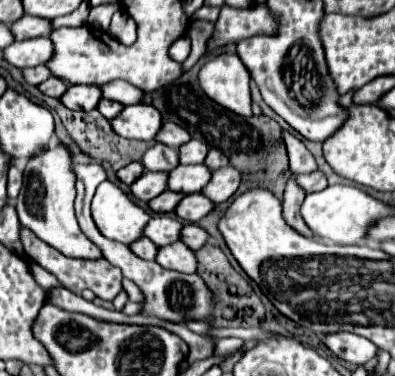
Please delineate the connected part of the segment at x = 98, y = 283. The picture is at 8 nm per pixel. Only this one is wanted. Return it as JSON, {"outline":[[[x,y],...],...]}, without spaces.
{"outline":[[[22,229],[22,243],[24,243],[24,249],[28,253],[28,257],[42,265],[46,271],[50,271],[52,275],[58,277],[60,283],[64,283],[70,291],[74,293],[80,293],[84,289],[90,289],[96,293],[96,297],[100,299],[106,299],[106,301],[112,301],[120,291],[122,291],[122,275],[120,275],[120,269],[112,267],[106,259],[100,259],[100,261],[82,261],[82,259],[68,259],[64,257],[60,251],[56,251],[54,247],[50,247],[48,243],[40,241],[32,231],[28,229]]]}

